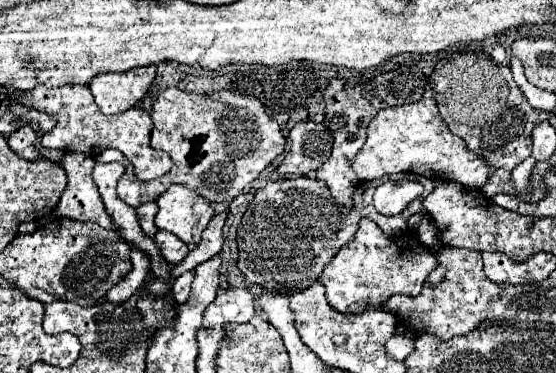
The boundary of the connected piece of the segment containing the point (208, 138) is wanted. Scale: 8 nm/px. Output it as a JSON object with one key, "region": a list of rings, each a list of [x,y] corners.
{"region":[[[164,89],[152,107],[152,121],[154,121],[154,131],[152,131],[152,141],[154,149],[166,151],[172,159],[172,169],[152,181],[140,181],[134,174],[134,167],[128,159],[116,149],[104,150],[102,155],[95,157],[96,162],[110,163],[119,162],[125,167],[125,172],[120,177],[118,183],[118,197],[128,203],[130,207],[140,207],[142,203],[156,201],[170,185],[186,185],[194,193],[202,195],[210,203],[222,203],[222,201],[232,201],[238,197],[248,183],[252,183],[286,147],[286,141],[278,141],[280,125],[264,111],[264,105],[260,103],[258,97],[254,95],[244,95],[238,91],[216,91],[210,95],[198,95],[198,93],[186,93],[182,89]]]}

